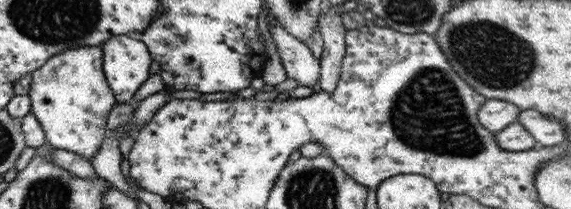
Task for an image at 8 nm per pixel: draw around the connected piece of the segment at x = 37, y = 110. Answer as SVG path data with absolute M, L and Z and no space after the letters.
M78 47L64 51L48 59L42 67L32 72L32 81L29 90L32 115L44 130L47 143L56 149L73 151L91 161L92 156L100 149L104 137L109 135L107 128L108 117L113 107L117 104L115 92L107 82L103 70L104 54L102 47Z

